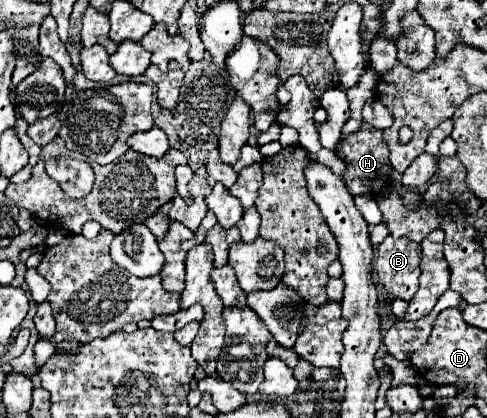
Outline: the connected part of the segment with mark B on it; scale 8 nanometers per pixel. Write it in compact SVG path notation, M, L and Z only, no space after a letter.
M391 235L383 239L377 247L377 275L387 291L387 301L383 303L381 319L391 317L391 303L395 299L411 301L419 289L419 261L421 247L409 239L393 239Z

